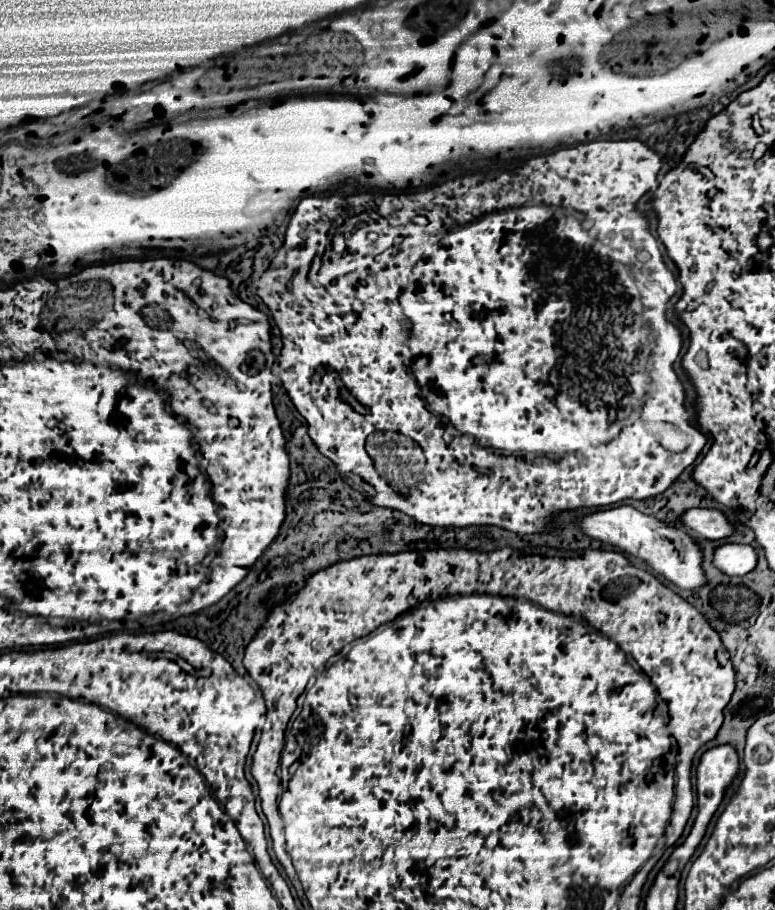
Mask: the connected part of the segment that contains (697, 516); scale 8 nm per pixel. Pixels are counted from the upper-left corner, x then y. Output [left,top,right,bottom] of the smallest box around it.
[682,508,734,540]

